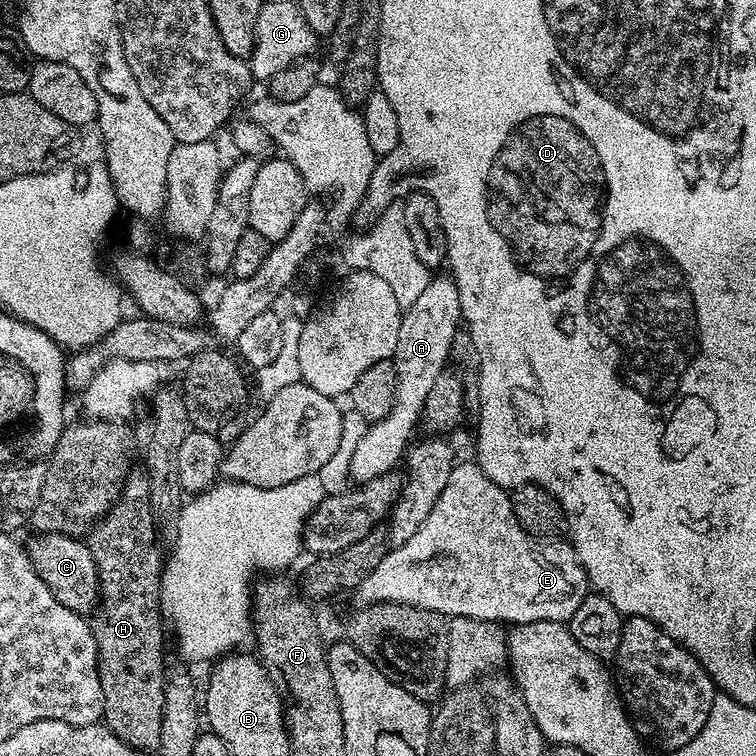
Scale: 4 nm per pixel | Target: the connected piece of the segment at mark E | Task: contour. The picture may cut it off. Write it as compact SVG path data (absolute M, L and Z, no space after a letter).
M469 462L469 464L453 463L450 479L446 481L446 490L442 490L442 494L438 494L438 502L434 502L434 510L430 510L426 522L422 522L422 526L418 526L418 530L414 530L414 538L402 542L402 546L397 548L389 547L388 553L382 558L382 562L378 562L378 566L374 566L374 570L370 570L370 574L366 574L366 578L362 578L360 585L354 589L354 597L356 596L357 600L355 603L360 606L366 604L405 604L406 606L421 608L427 612L437 612L439 616L445 618L465 616L475 620L499 622L504 626L529 624L530 622L542 622L543 620L558 622L559 624L565 623L572 617L574 610L578 610L580 603L589 594L588 575L580 564L578 554L572 549L571 543L564 538L537 538L531 536L520 525L514 514L511 495L505 489L499 488L494 482L490 482L490 478L486 478L486 474L475 462Z

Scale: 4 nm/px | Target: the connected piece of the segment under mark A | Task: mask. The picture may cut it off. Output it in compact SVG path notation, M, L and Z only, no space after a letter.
M444 276L438 277L437 280L436 277L429 279L426 290L422 290L422 295L414 301L414 306L403 309L394 357L394 406L390 406L390 414L386 414L386 418L369 423L365 427L362 442L358 442L354 458L350 458L350 477L353 481L363 482L378 478L393 471L399 465L396 464L399 460L401 463L413 439L412 431L421 423L420 415L426 406L426 394L430 394L438 374L446 370L447 364L444 363L452 352L456 327L461 327L462 317L456 281Z

